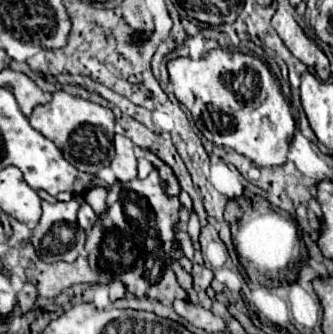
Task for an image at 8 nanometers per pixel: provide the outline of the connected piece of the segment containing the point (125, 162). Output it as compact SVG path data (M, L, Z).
M115 134L113 138L115 156L111 160L111 170L117 176L117 180L127 182L137 176L137 158L135 158L135 144L121 134Z

